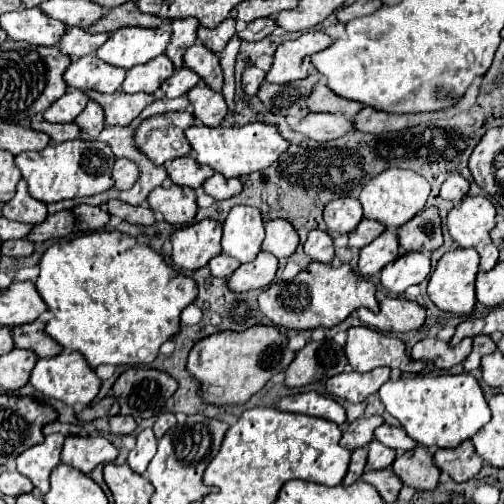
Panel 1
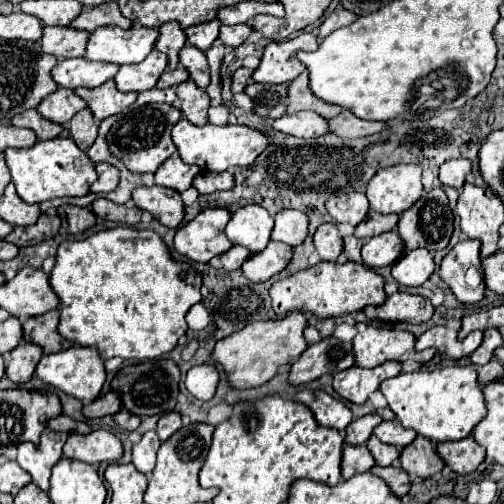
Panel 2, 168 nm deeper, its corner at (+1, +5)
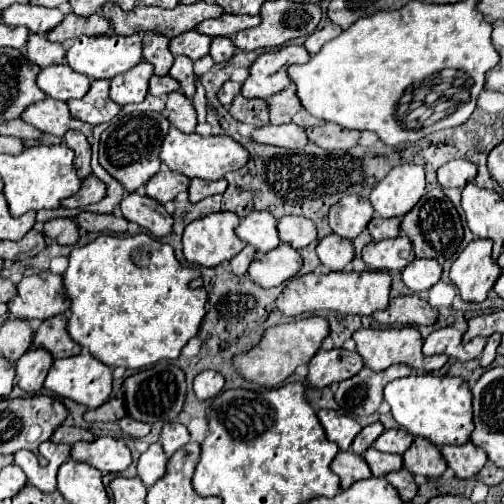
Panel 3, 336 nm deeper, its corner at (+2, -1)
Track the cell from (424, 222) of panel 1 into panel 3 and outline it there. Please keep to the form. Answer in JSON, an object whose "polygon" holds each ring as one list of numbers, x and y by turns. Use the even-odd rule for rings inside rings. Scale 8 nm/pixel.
{"polygon":[[434,188,426,192,420,202,402,218,402,232,410,238,416,258,436,258,442,264,458,250,464,230,452,202,444,196,442,188]]}

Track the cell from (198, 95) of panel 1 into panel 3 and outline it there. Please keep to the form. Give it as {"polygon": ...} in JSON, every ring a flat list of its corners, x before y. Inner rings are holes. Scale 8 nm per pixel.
{"polygon":[[172,92,166,98,168,120,172,126,182,130,184,134,192,134,196,130,196,110,192,100,188,100,182,92]]}

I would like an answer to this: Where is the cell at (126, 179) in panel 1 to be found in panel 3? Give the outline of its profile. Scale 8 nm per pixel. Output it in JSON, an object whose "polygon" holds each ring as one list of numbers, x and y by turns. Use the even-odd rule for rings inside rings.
{"polygon":[[88,176,82,180,82,188,80,192,76,192,76,196,70,196,68,200,64,200,64,208,84,208,88,204,100,202,106,196,106,184,96,178,96,176]]}

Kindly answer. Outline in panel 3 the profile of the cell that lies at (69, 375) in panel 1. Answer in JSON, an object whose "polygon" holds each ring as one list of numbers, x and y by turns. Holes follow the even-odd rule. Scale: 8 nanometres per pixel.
{"polygon":[[80,352,72,358,60,358,54,360,54,364,48,370,48,376,44,380,44,386,48,390,52,390,54,394,62,396,62,398,70,398,78,404,84,404,86,408,96,408,100,404,104,404,110,396,112,390,112,370,110,366,102,364,100,360,96,360,90,352]]}

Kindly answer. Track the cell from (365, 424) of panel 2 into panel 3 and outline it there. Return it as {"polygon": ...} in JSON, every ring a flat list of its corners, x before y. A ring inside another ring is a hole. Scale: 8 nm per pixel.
{"polygon":[[374,422,374,424,362,428,360,434,352,442,352,452,354,454,364,454,374,444,374,440,382,434,382,430,384,430,384,426,380,422]]}

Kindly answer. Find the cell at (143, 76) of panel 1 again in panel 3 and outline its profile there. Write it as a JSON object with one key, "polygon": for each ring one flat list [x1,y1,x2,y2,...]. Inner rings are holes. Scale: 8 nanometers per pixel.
{"polygon":[[140,62,132,70,114,76,110,84,110,98,122,106,142,102,148,94,148,82,154,76,154,68,148,62]]}

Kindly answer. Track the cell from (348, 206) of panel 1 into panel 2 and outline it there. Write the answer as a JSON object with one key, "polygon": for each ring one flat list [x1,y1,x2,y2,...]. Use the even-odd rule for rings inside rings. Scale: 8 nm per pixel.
{"polygon":[[351,192,345,196,333,196,327,202,327,210,335,222,347,222,357,226,369,212,369,200,361,192]]}

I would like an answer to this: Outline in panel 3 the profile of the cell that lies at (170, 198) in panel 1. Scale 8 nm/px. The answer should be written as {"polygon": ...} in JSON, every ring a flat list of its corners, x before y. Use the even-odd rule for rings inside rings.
{"polygon":[[132,192,120,202,120,210,122,210,126,220,136,222,142,228,148,228,158,238,168,236,172,232,172,222,174,220,164,210,164,206,156,200,148,200,148,198,142,200,142,196]]}

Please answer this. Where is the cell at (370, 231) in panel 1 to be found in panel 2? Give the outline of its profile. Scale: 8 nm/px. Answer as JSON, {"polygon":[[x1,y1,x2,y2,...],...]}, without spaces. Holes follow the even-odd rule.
{"polygon":[[369,210,367,218,357,224,355,228,355,236,357,238,369,238,369,236,379,236,383,232,389,232,397,226,399,222,399,216,397,214,377,214,375,210]]}

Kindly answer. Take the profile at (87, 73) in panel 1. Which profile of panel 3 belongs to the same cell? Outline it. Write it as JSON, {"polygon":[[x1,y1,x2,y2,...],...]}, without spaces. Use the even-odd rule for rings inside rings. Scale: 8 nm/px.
{"polygon":[[66,64,42,68,38,74,38,88,46,92,46,96,64,102,70,98,82,98,88,92,90,84,92,80,88,76,74,72]]}

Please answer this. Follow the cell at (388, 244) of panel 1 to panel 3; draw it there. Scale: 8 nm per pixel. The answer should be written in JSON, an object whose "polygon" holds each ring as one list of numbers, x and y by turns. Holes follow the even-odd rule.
{"polygon":[[404,234,382,242,370,242,362,250,362,260,366,262,366,266,376,264,374,270,402,270,406,264,414,260,412,242]]}

